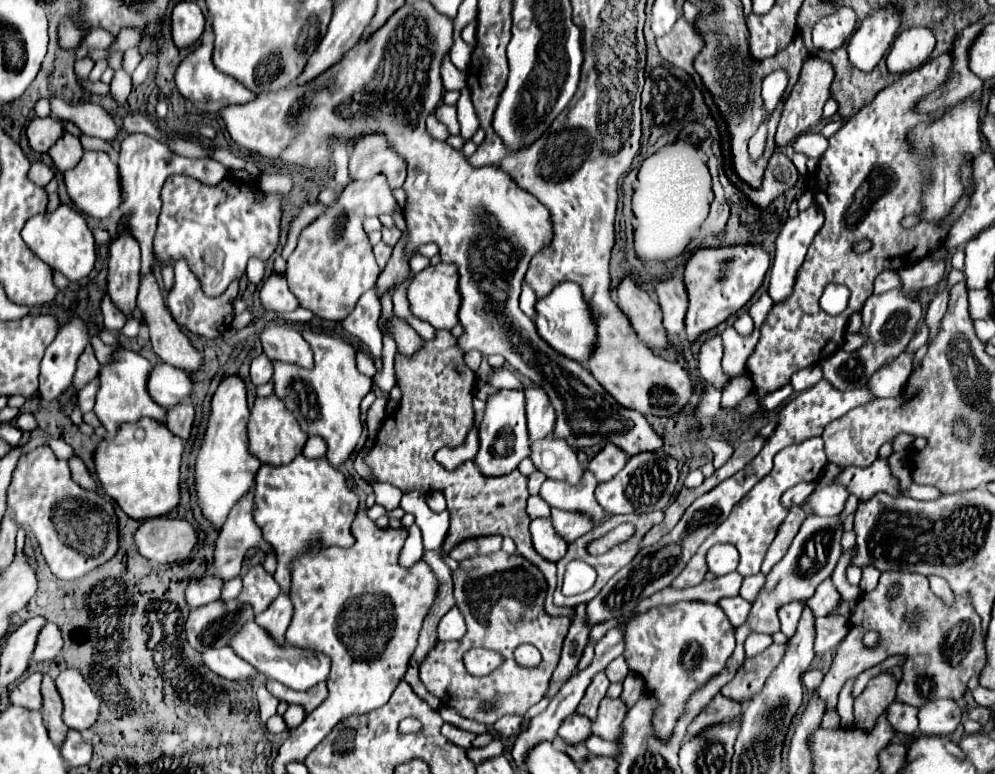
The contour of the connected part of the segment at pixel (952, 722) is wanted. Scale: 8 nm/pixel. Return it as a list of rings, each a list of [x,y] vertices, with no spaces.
[[[937,699],[919,709],[919,731],[923,735],[949,735],[961,721],[961,707],[951,699]]]

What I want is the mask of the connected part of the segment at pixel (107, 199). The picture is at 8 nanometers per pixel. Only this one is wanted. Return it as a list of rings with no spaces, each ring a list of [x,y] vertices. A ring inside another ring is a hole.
[[[85,151],[79,165],[71,171],[65,171],[65,185],[77,209],[95,219],[109,217],[115,209],[119,209],[119,203],[123,201],[119,191],[119,167],[103,151]]]

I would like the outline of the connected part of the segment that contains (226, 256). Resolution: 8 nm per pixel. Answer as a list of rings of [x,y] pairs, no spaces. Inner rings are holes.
[[[171,175],[161,191],[163,209],[153,241],[155,257],[161,265],[167,259],[185,257],[191,271],[199,275],[203,291],[211,297],[223,293],[227,285],[245,273],[247,259],[257,255],[267,261],[279,243],[281,195],[267,195],[263,203],[253,199],[251,191],[243,191],[233,177],[219,185],[205,185],[187,175]]]

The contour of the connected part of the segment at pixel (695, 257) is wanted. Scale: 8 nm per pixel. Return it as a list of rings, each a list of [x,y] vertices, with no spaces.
[[[735,245],[723,249],[697,249],[685,265],[685,287],[689,293],[689,311],[685,331],[689,343],[695,343],[703,333],[715,329],[735,315],[755,291],[763,285],[769,269],[769,255],[759,245]]]

